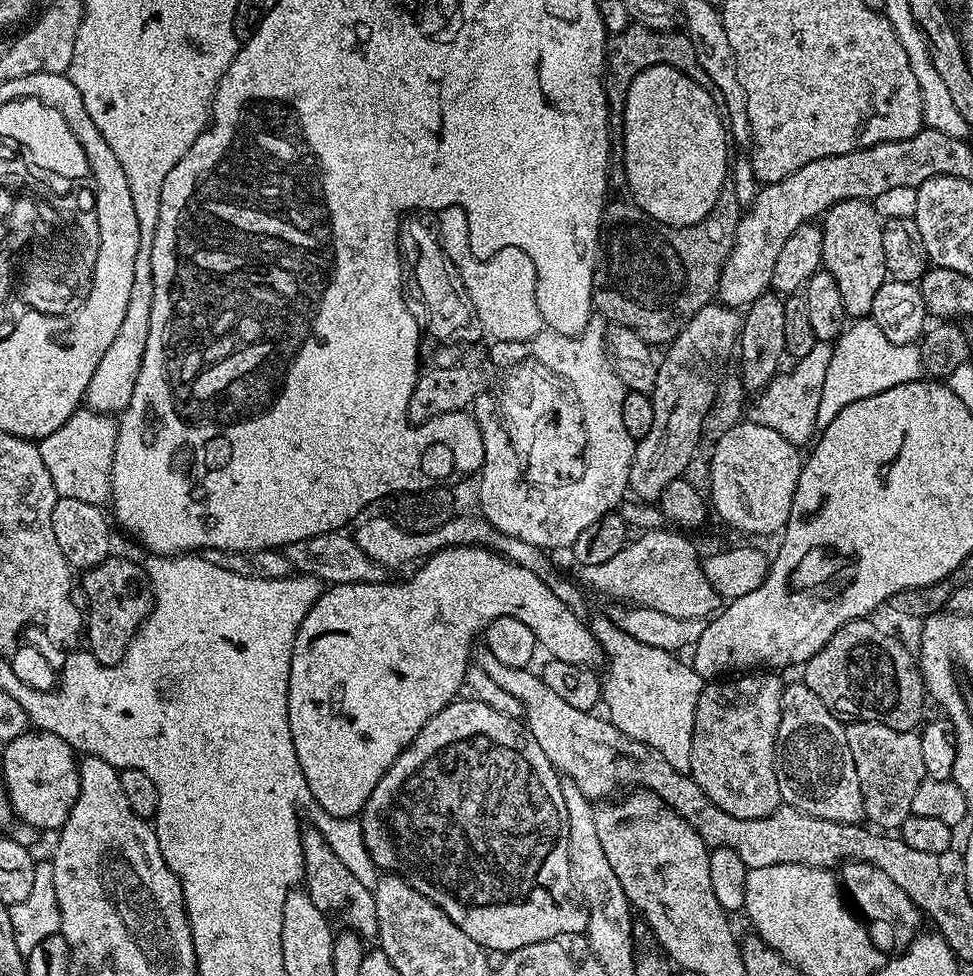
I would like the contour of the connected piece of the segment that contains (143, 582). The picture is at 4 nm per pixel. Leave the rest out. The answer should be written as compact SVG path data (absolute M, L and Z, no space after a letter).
M109 555L98 566L87 569L84 576L86 605L86 648L92 651L95 663L109 668L124 660L124 652L136 637L136 631L152 612L152 588L143 563L135 564L124 556Z

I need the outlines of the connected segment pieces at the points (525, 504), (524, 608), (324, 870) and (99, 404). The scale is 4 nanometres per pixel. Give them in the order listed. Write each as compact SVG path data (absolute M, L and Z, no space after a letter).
M594 314L580 336L563 336L555 330L543 330L526 341L497 340L486 352L487 357L497 369L508 370L527 360L546 366L554 374L558 374L576 392L578 402L582 406L582 422L586 430L586 450L584 451L584 473L569 484L557 488L538 488L528 483L524 478L520 460L516 456L514 446L508 442L508 432L500 418L499 407L492 406L485 412L475 413L476 423L480 426L482 442L484 443L484 465L480 467L480 508L485 520L491 522L502 534L510 534L510 538L518 538L518 542L530 542L530 546L538 546L545 550L552 548L571 549L572 544L586 530L586 526L594 526L598 518L616 510L629 491L628 475L632 461L634 441L622 422L622 398L626 391L624 382L612 366L604 346L606 321L603 316Z
M444 548L433 552L416 570L409 580L400 580L397 584L325 587L310 614L302 618L302 626L298 626L288 687L290 734L308 783L309 797L316 799L321 813L359 817L382 774L386 774L410 742L414 742L418 730L461 695L465 687L464 675L474 656L475 640L490 622L503 616L526 622L536 636L537 645L543 651L545 648L553 660L574 662L574 666L601 663L600 643L591 627L576 617L575 610L548 585L549 581L538 574L530 574L530 570L504 559L491 548Z
M305 827L300 833L302 852L304 854L304 878L308 897L329 917L337 918L344 923L343 927L349 932L355 932L365 942L377 939L378 920L376 919L376 894L373 889L362 886L358 878L342 862L338 862L336 849L332 848L324 837L323 832L315 827Z
M140 246L141 259L144 262L144 270L140 271L140 284L134 284L134 290L130 290L130 306L127 307L126 318L122 318L122 326L118 330L118 335L114 337L114 342L106 354L102 354L102 362L98 362L98 370L94 370L94 378L90 378L88 395L86 397L87 407L95 412L107 414L119 414L130 402L130 394L134 394L134 382L138 378L138 370L142 366L142 354L146 350L146 333L144 324L150 324L150 306L152 305L152 267L150 258L152 252L150 246Z

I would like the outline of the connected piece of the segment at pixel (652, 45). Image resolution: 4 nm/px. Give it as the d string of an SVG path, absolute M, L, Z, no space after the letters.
M633 23L621 36L612 36L608 41L608 49L604 55L604 89L608 99L608 130L616 134L621 131L624 118L624 99L635 76L646 70L652 64L665 64L676 67L698 84L707 85L706 70L698 63L694 54L694 46L683 31L669 30L655 32L652 28L644 28L641 24Z

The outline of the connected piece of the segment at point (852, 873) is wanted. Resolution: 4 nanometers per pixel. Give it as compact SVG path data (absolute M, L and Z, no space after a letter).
M857 860L839 865L838 880L842 885L843 895L862 917L874 946L878 946L878 950L885 954L903 952L912 941L912 937L917 935L919 928L916 927L919 926L920 920L922 921L920 909L906 894L906 890L902 890L902 886L897 886L883 870L878 870L878 866Z

